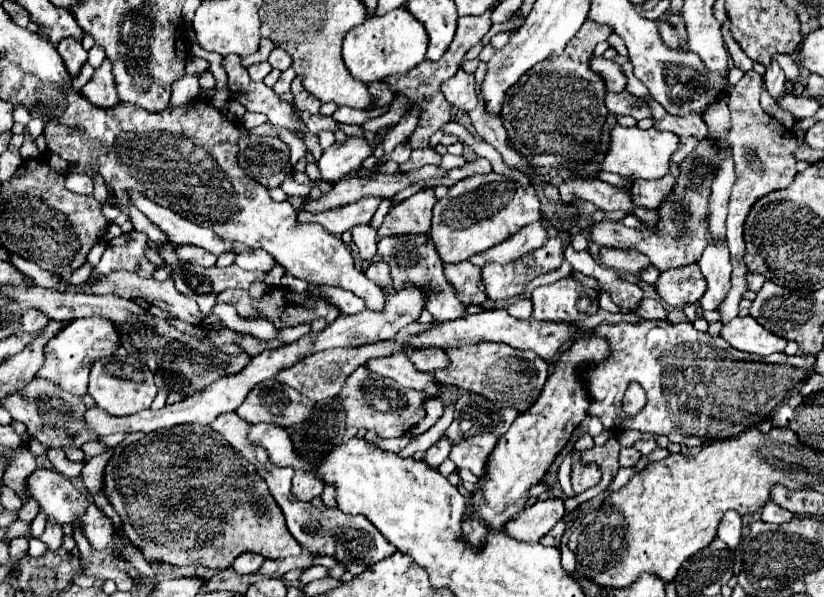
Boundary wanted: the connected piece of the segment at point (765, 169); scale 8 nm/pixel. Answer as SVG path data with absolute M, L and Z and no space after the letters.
M748 70L740 82L734 86L728 98L730 106L730 134L726 140L732 146L734 154L734 168L736 168L736 182L734 190L730 194L730 206L728 206L728 218L726 218L726 238L728 238L728 250L730 250L730 264L732 264L732 288L718 308L722 322L728 322L738 316L738 302L742 300L742 294L746 288L746 264L744 264L744 220L750 212L750 206L758 202L758 198L774 192L784 190L792 184L796 176L796 138L770 114L766 113L758 104L758 98L762 94L762 76L754 70Z

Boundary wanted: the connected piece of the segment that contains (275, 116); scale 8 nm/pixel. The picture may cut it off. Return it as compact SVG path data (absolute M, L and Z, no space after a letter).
M230 54L230 56L224 58L222 64L224 64L226 72L228 72L228 88L230 88L232 98L238 100L248 112L262 112L262 114L266 114L266 116L268 116L268 122L272 122L274 126L286 128L286 130L290 130L290 132L300 132L300 134L304 136L306 150L308 150L308 152L314 156L314 160L318 162L318 158L322 156L322 148L320 148L320 144L318 144L318 138L308 132L308 128L304 126L304 122L298 122L298 118L296 118L292 106L286 104L286 102L282 102L282 100L278 98L278 94L274 94L272 88L268 88L264 82L254 82L254 80L248 76L248 72L246 72L246 68L242 66L242 62L240 62L238 56Z

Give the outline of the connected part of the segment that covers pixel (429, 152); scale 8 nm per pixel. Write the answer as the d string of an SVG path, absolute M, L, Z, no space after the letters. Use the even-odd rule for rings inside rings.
M418 148L418 150L412 150L412 156L410 156L408 162L400 164L398 172L414 172L414 170L426 166L426 164L438 166L440 160L442 160L442 156L434 148Z

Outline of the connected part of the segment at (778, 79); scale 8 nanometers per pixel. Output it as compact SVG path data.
M770 62L770 66L766 68L764 84L766 84L768 94L770 94L774 100L778 100L778 98L782 98L782 96L788 94L788 90L786 90L786 80L784 80L784 72L782 72L782 68L780 68L776 62Z

